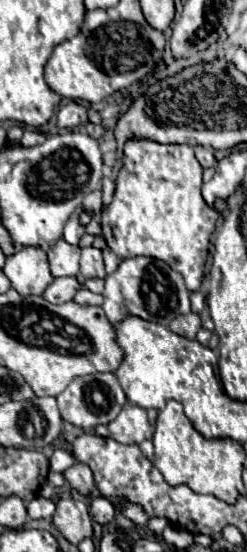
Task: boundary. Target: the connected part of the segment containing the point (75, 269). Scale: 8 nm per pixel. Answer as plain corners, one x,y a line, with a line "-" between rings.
59,240
49,254
49,268
53,278
63,278
63,276
77,276
79,274
79,258
81,258
81,248
71,246
65,240

